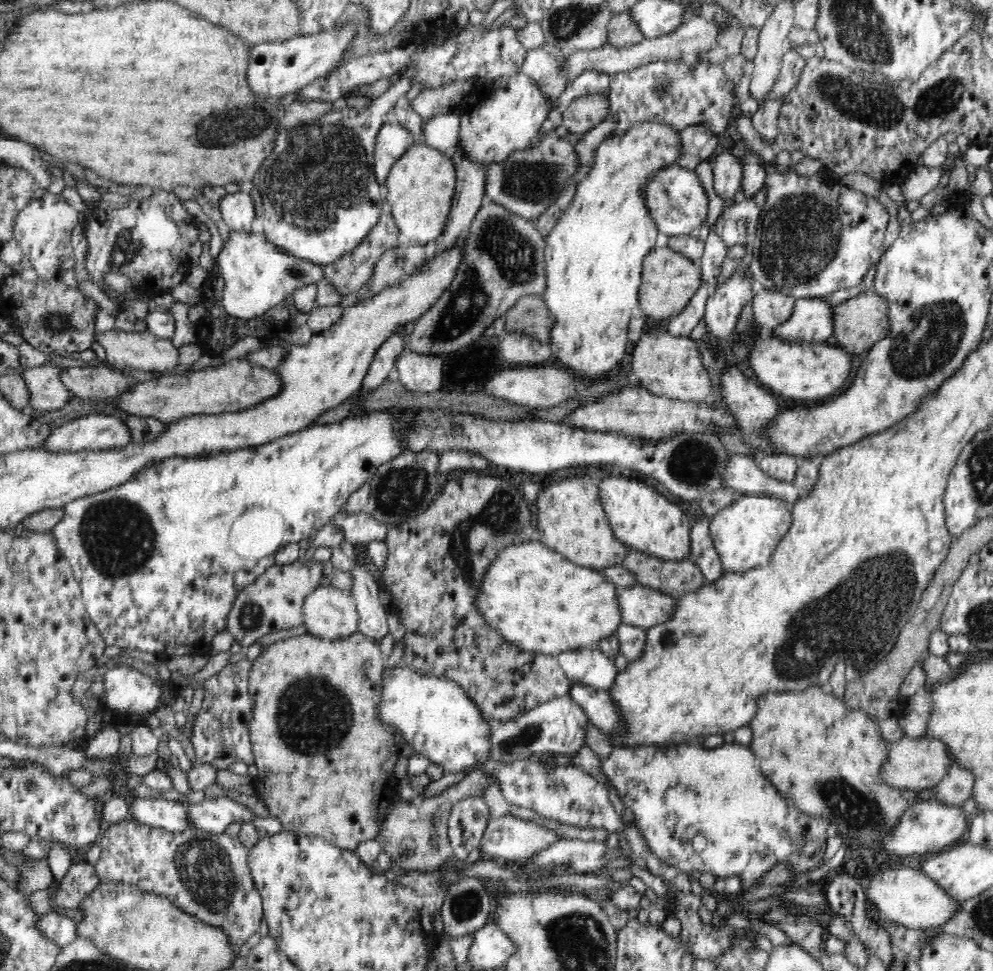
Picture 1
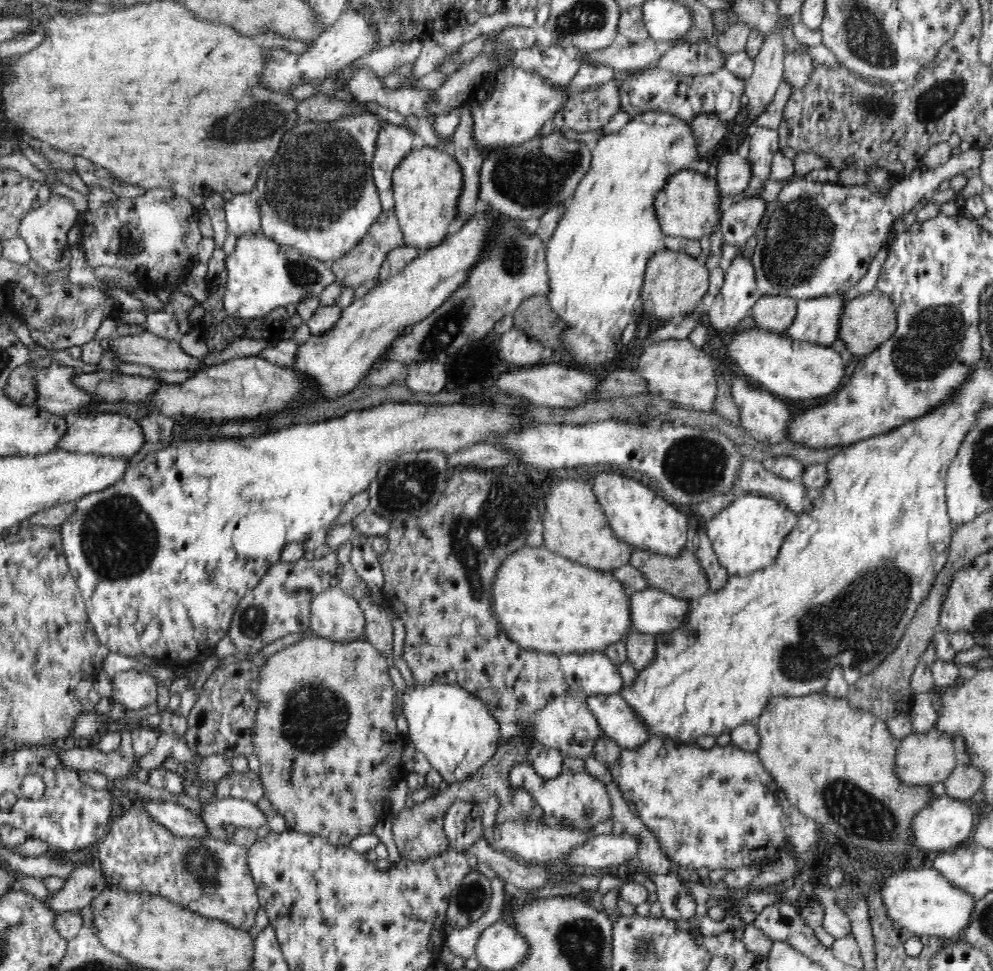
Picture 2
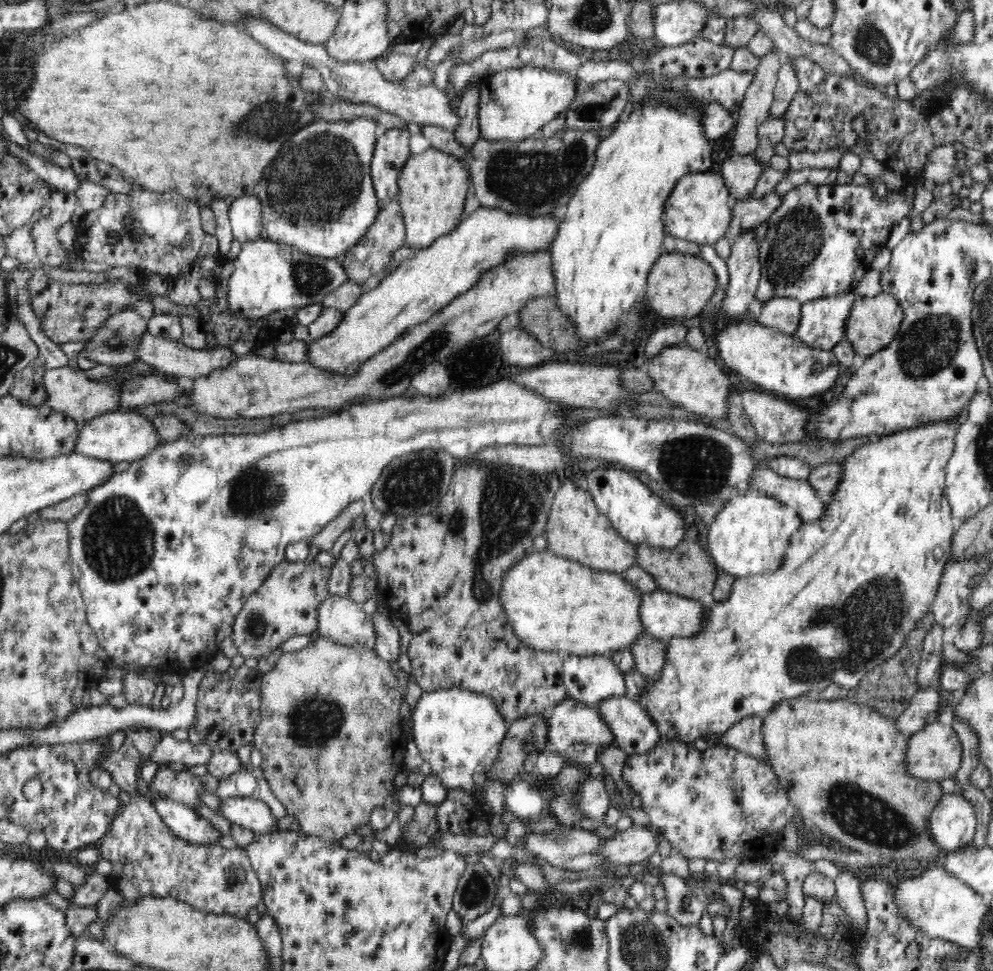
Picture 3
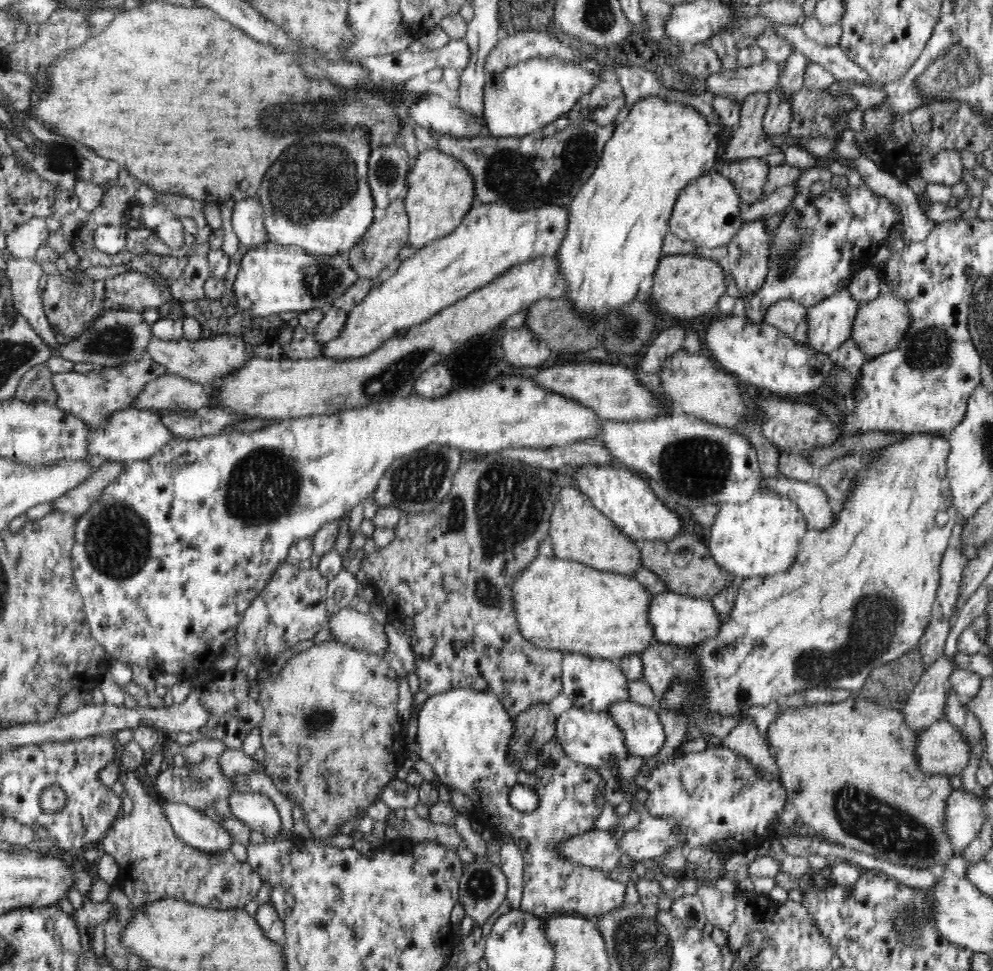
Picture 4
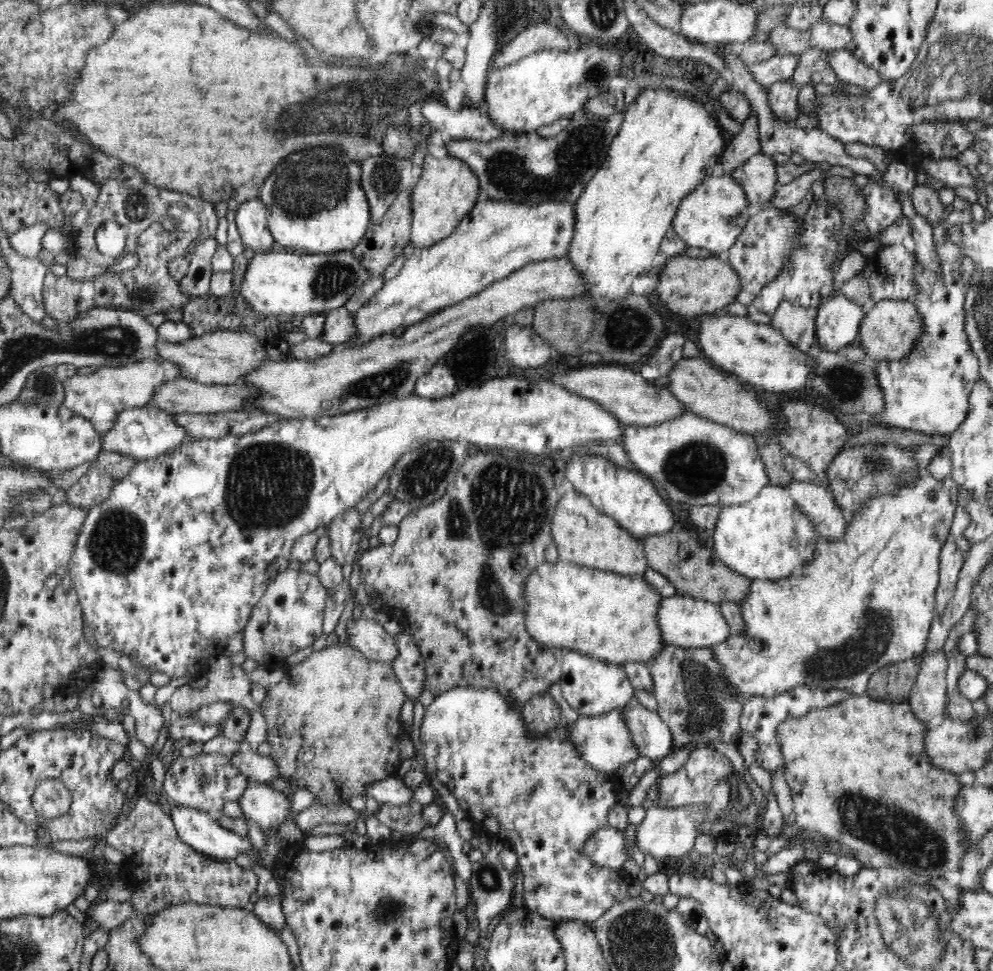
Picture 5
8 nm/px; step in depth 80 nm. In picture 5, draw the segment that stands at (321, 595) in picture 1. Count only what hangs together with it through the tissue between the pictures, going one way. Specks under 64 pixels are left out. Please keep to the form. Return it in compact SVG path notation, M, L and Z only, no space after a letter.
M364 617L357 621L353 618L347 624L347 644L356 647L370 660L391 664L398 656L398 647L394 638L394 635L384 630L384 626Z

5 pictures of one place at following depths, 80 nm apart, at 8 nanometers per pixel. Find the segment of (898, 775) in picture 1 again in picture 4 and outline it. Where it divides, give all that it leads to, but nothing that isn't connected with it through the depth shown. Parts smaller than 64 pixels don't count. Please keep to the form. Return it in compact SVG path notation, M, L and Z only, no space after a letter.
M947 718L928 726L915 740L915 766L922 774L951 777L968 766L968 739Z

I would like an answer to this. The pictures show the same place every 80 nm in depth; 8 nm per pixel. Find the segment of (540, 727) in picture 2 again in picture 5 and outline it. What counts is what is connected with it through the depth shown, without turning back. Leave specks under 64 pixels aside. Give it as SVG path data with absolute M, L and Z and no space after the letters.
M614 709L601 715L592 715L592 718L580 718L572 724L572 744L583 761L591 764L597 771L605 771L614 777L618 768L636 760L641 753L630 736L628 723L624 721L622 709Z

